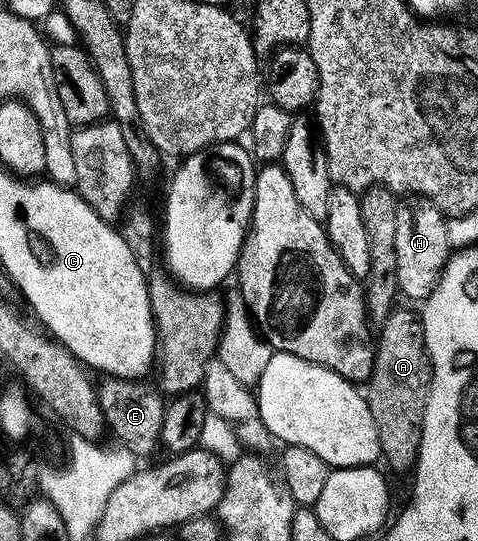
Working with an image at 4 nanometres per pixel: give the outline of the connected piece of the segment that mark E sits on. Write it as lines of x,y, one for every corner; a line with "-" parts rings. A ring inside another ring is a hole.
106,376
97,383
96,391
102,415
108,430
119,438
121,449
129,450
135,459
146,458
155,449
159,449
164,428
164,412
166,402
163,395
153,385
132,378
115,378

